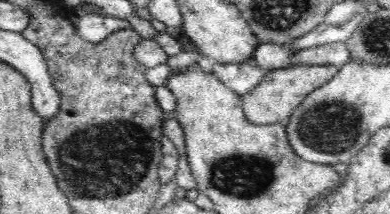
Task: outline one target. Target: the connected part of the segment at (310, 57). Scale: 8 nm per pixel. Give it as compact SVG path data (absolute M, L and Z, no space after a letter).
M330 42L318 44L311 48L300 50L295 54L295 65L324 64L342 67L349 60L349 49L346 42Z

